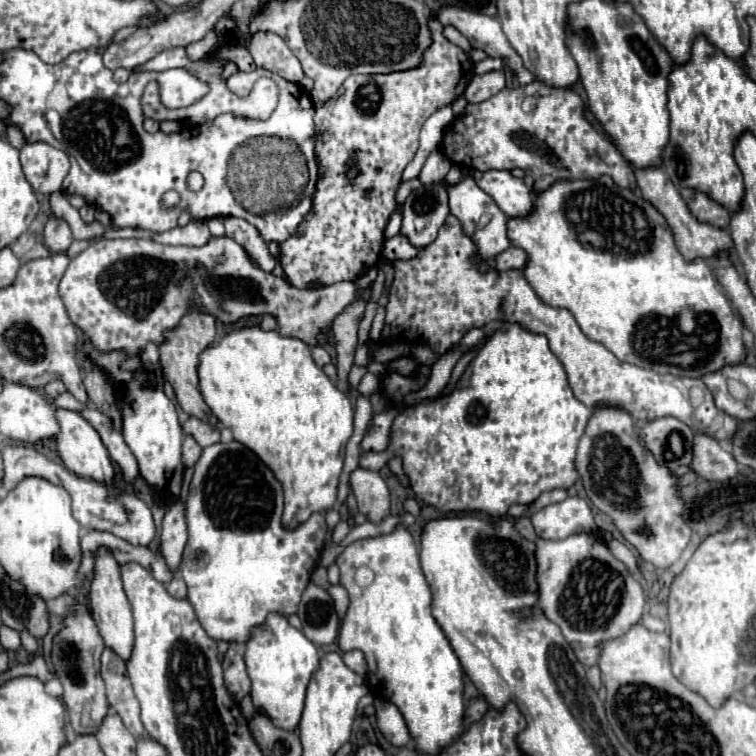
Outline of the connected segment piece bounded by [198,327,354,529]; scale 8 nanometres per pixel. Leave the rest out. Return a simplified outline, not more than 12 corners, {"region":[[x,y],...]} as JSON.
{"region":[[236,329],[200,391],[284,489],[338,501],[352,403],[300,339]]}

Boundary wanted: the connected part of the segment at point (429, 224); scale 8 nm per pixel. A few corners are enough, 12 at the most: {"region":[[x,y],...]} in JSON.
{"region":[[442,183],[410,193],[400,233],[422,249],[450,213]]}

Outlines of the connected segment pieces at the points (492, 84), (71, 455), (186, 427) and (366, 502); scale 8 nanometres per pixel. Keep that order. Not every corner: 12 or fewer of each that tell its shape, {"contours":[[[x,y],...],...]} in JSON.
{"contours":[[[504,71],[476,75],[464,97],[486,101],[506,87]],[[56,409],[62,463],[78,477],[114,485],[100,435],[80,413]],[[196,417],[182,425],[200,447],[218,443],[218,427],[210,427]],[[358,467],[350,485],[358,511],[380,523],[390,491],[376,471]]]}

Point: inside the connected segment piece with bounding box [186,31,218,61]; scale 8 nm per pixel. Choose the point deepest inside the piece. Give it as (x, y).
(197, 50)

